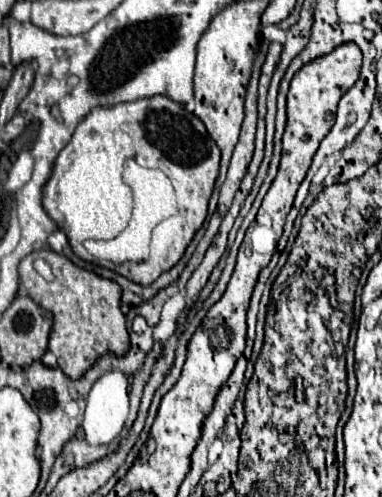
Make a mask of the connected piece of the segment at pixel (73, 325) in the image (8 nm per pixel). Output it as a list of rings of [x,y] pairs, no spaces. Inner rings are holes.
[[[39,250],[39,252],[31,252],[29,256],[25,256],[19,262],[19,280],[23,288],[27,290],[29,298],[53,314],[49,352],[57,356],[59,368],[69,378],[79,380],[87,372],[91,362],[95,362],[95,358],[99,358],[99,354],[105,354],[107,350],[123,356],[123,352],[127,350],[129,334],[125,328],[125,316],[119,310],[121,290],[117,282],[105,280],[93,272],[77,268],[71,260],[67,260],[63,254],[57,254],[53,250]],[[37,258],[43,258],[51,264],[55,280],[49,282],[37,274],[33,266]]]

